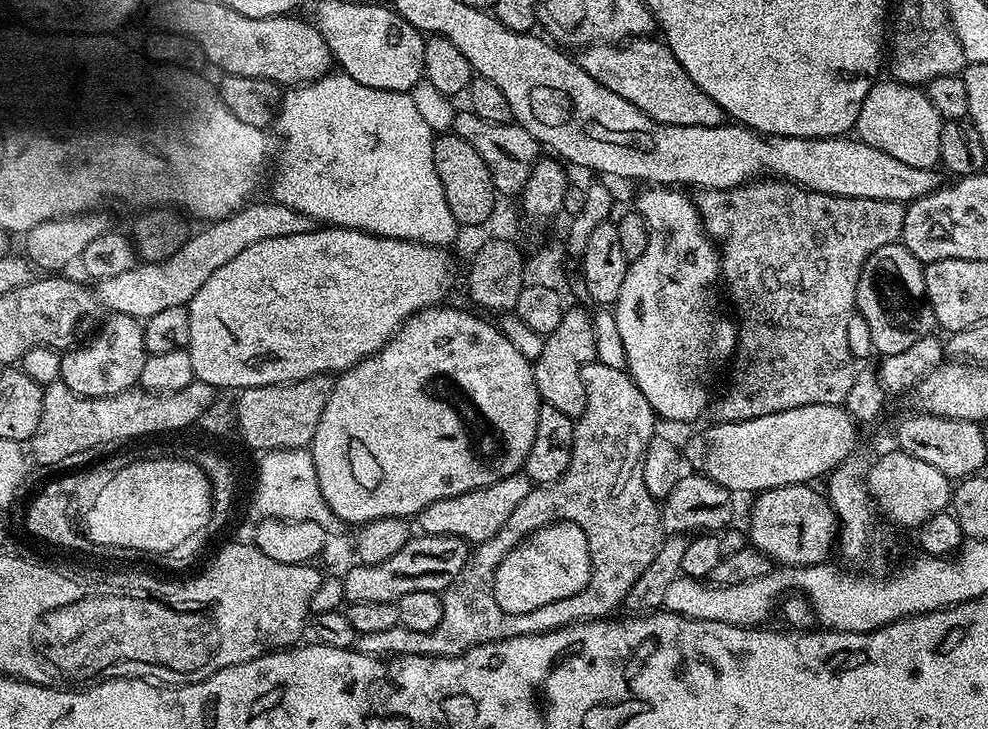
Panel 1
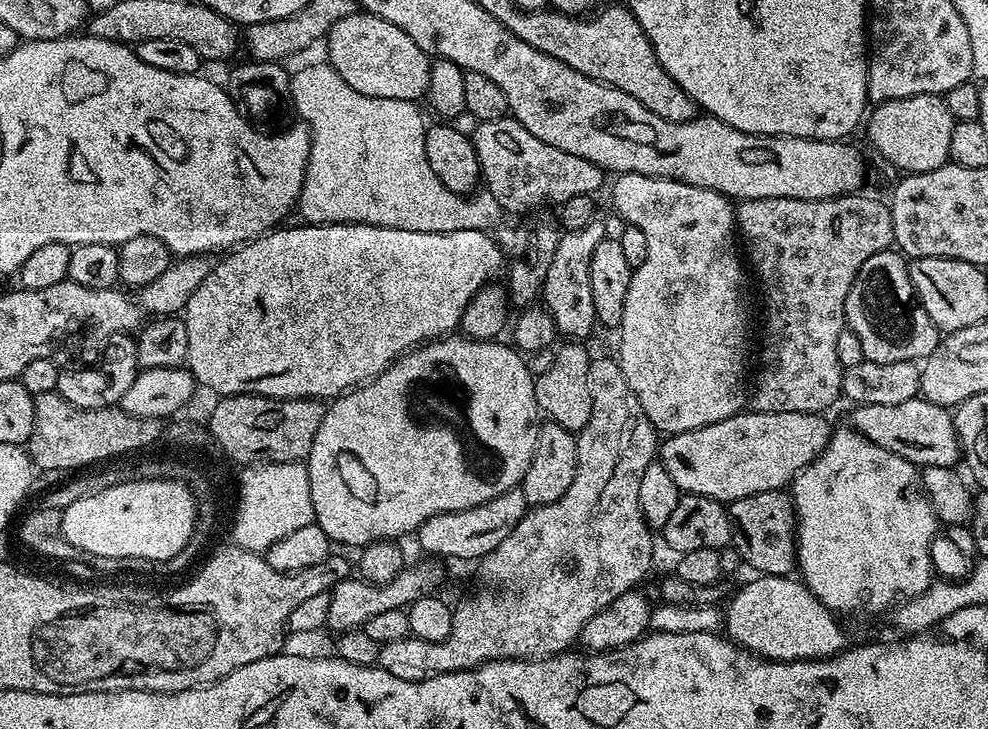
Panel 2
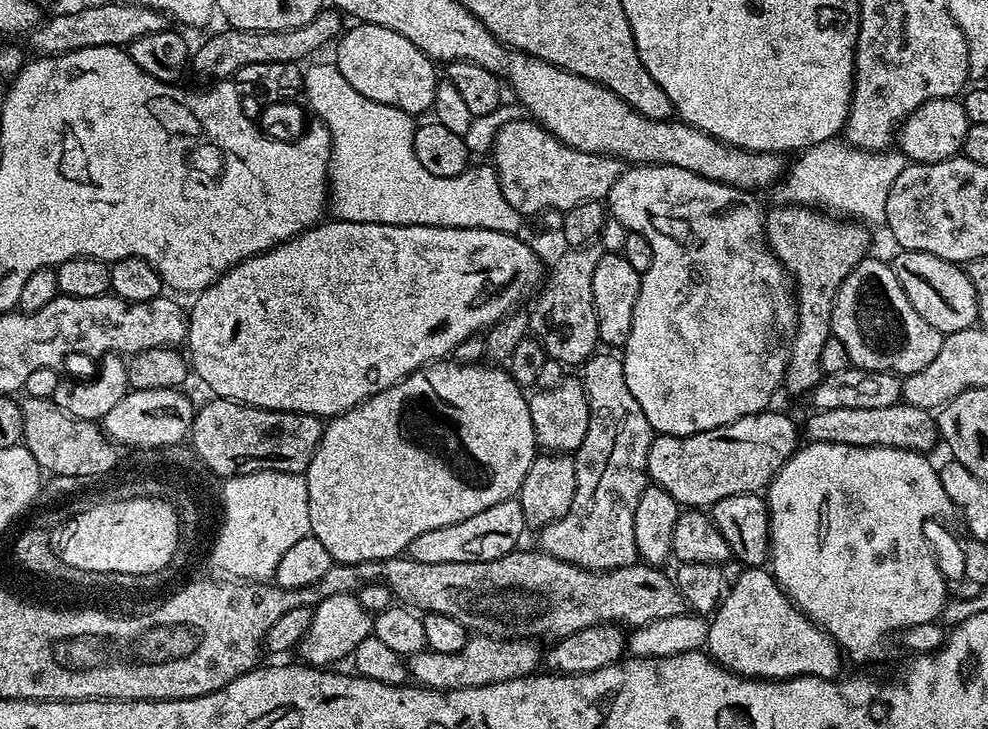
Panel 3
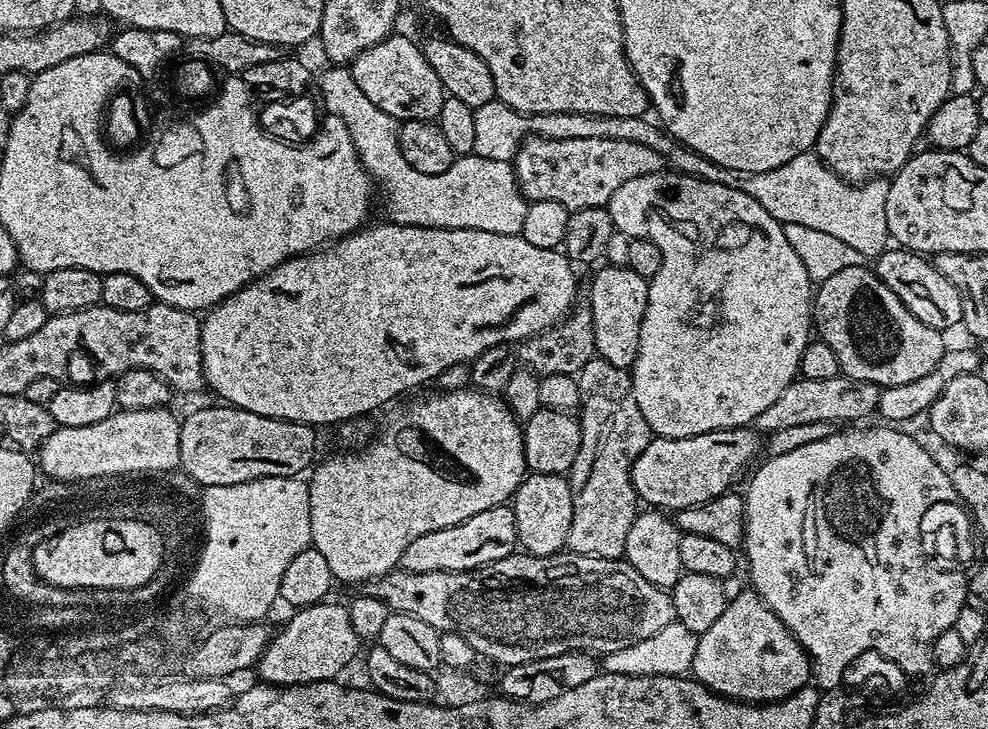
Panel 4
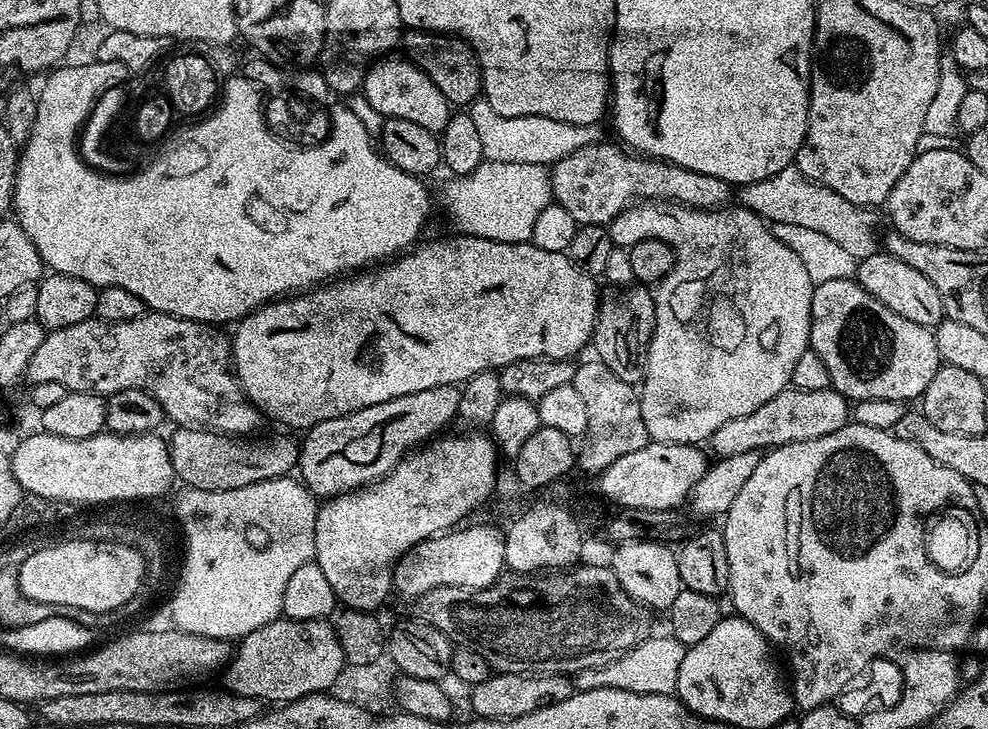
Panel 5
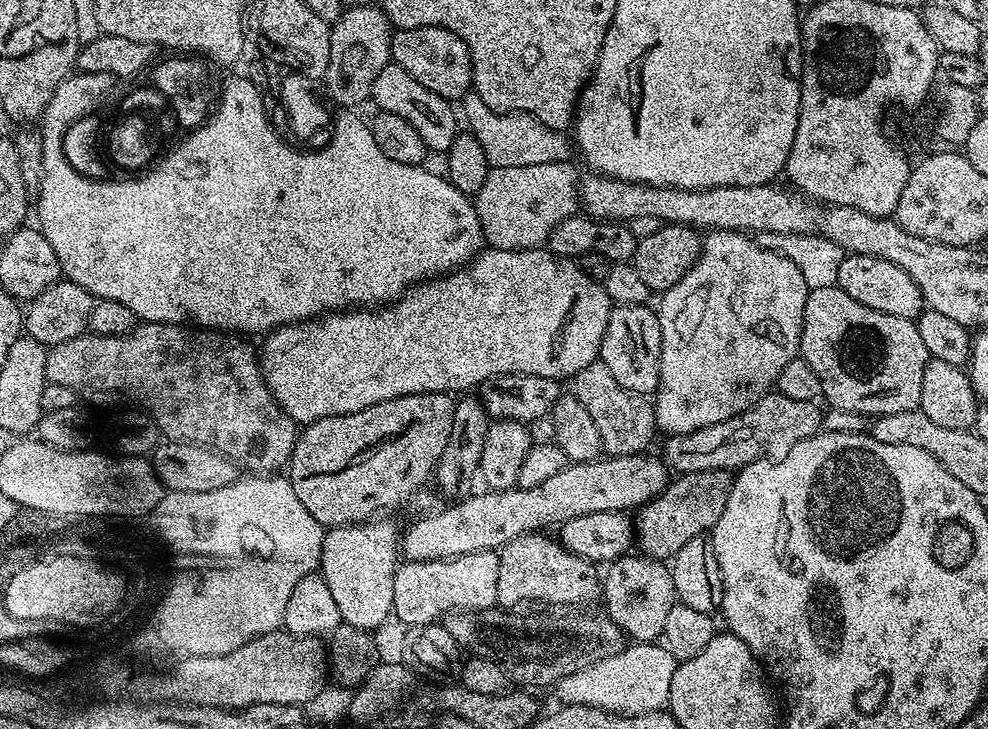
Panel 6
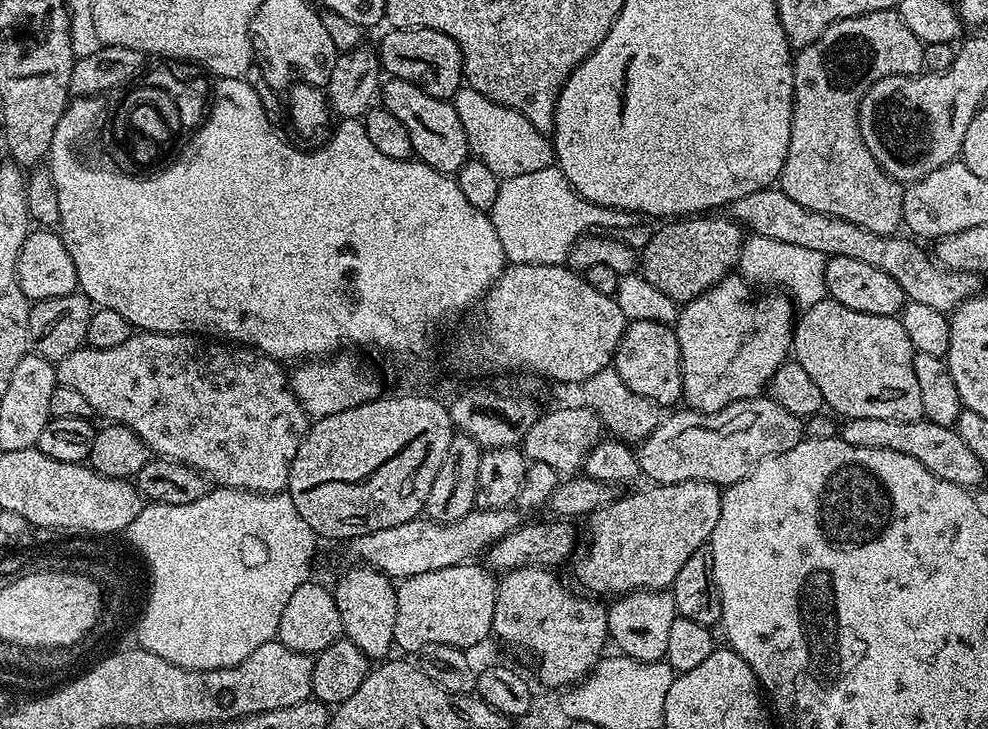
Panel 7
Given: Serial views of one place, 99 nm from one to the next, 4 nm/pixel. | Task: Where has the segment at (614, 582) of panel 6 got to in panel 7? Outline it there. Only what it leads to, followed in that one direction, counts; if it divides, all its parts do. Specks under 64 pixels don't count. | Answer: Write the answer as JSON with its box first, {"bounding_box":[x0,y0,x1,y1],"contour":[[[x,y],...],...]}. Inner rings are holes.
{"bounding_box":[608,590,678,662],"contour":[[[637,590],[615,597],[608,609],[608,634],[611,643],[617,644],[623,655],[641,660],[654,662],[664,660],[666,641],[670,638],[670,626],[678,615],[676,599],[668,590]]]}

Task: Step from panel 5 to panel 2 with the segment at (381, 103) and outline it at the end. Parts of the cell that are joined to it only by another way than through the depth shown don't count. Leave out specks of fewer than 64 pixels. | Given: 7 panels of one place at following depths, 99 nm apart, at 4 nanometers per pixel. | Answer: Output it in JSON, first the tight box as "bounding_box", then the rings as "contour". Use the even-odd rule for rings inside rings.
{"bounding_box":[326,10,432,102],"contour":[[[357,10],[350,14],[350,18],[342,18],[332,24],[326,37],[327,44],[327,63],[335,72],[342,74],[358,94],[416,102],[428,91],[432,69],[428,53],[417,46],[410,34],[402,34],[402,30],[386,22],[386,18]]]}

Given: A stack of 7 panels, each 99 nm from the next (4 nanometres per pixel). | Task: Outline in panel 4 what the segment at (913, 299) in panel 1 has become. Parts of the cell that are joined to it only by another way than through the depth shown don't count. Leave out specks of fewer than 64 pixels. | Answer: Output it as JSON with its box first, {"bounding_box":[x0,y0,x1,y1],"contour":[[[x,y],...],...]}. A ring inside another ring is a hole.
{"bounding_box":[812,266,946,388],"contour":[[[849,266],[819,281],[812,301],[812,319],[819,339],[824,340],[830,350],[834,350],[841,373],[855,380],[877,384],[880,388],[902,386],[930,374],[946,351],[945,333],[939,328],[926,326],[926,322],[918,322],[918,318],[914,318],[914,314],[902,306],[902,298],[898,298],[898,294],[894,294],[894,290],[879,280],[875,271],[868,266]]]}

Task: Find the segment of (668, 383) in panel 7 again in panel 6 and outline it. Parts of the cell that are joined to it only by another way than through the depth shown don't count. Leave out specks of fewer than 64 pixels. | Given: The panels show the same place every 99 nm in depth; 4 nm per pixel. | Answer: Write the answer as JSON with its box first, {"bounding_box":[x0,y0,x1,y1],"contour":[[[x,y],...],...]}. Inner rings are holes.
{"bounding_box":[598,303,662,398],"contour":[[[647,303],[613,307],[610,322],[606,322],[606,334],[602,338],[598,357],[609,368],[610,374],[614,374],[618,386],[645,398],[651,397],[660,384],[662,350],[660,318],[649,308]]]}

